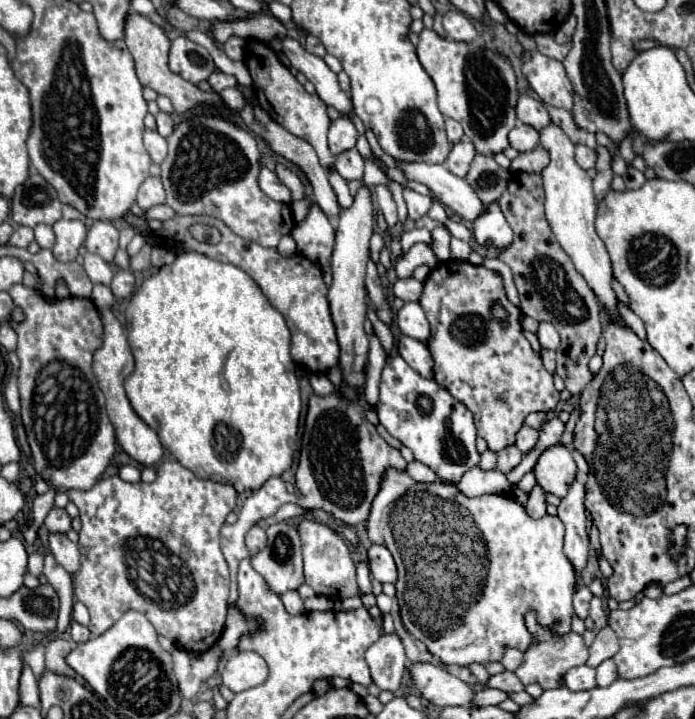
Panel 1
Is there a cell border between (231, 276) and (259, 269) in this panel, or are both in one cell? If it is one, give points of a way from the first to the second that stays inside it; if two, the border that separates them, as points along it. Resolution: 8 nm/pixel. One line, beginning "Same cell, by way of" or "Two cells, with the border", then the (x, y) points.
Two cells, with the border (186, 252), (202, 253), (207, 255), (207, 257), (211, 257), (211, 259), (236, 265), (239, 269), (246, 271), (261, 288), (265, 297), (285, 318)

